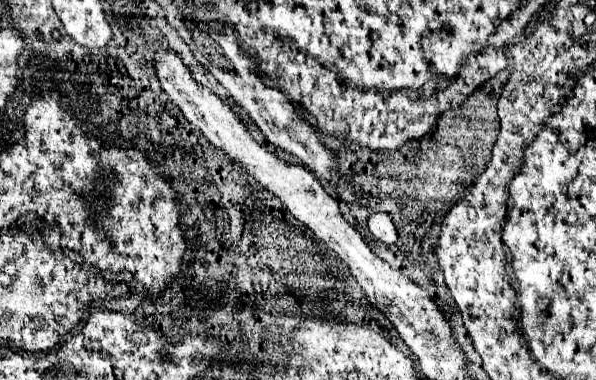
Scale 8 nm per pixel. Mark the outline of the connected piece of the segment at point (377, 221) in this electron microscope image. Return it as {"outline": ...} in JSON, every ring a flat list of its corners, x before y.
{"outline":[[374,213,368,219,368,229,374,235,376,241,382,241,386,245,394,245,398,241,398,233,396,227,392,223,392,219,386,213]]}

